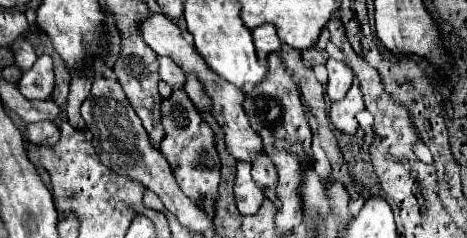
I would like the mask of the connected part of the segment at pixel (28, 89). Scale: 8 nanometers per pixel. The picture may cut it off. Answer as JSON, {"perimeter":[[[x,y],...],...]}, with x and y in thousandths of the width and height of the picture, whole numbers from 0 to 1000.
{"perimeter":[[[86,231],[77,265],[47,315],[39,374],[56,416],[103,416],[116,374],[111,239]]]}

